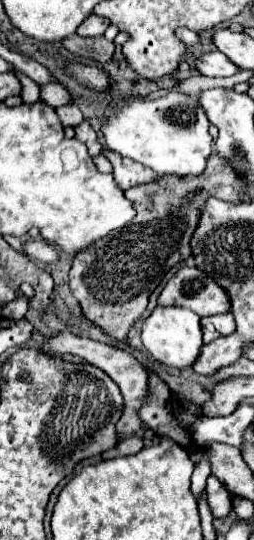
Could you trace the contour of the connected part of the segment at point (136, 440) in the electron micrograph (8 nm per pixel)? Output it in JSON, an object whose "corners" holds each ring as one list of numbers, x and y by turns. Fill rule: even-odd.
{"corners":[[128,437,128,439,122,439,114,449,102,453,102,459,114,459,118,455,134,455,142,449,142,439,140,437]]}

